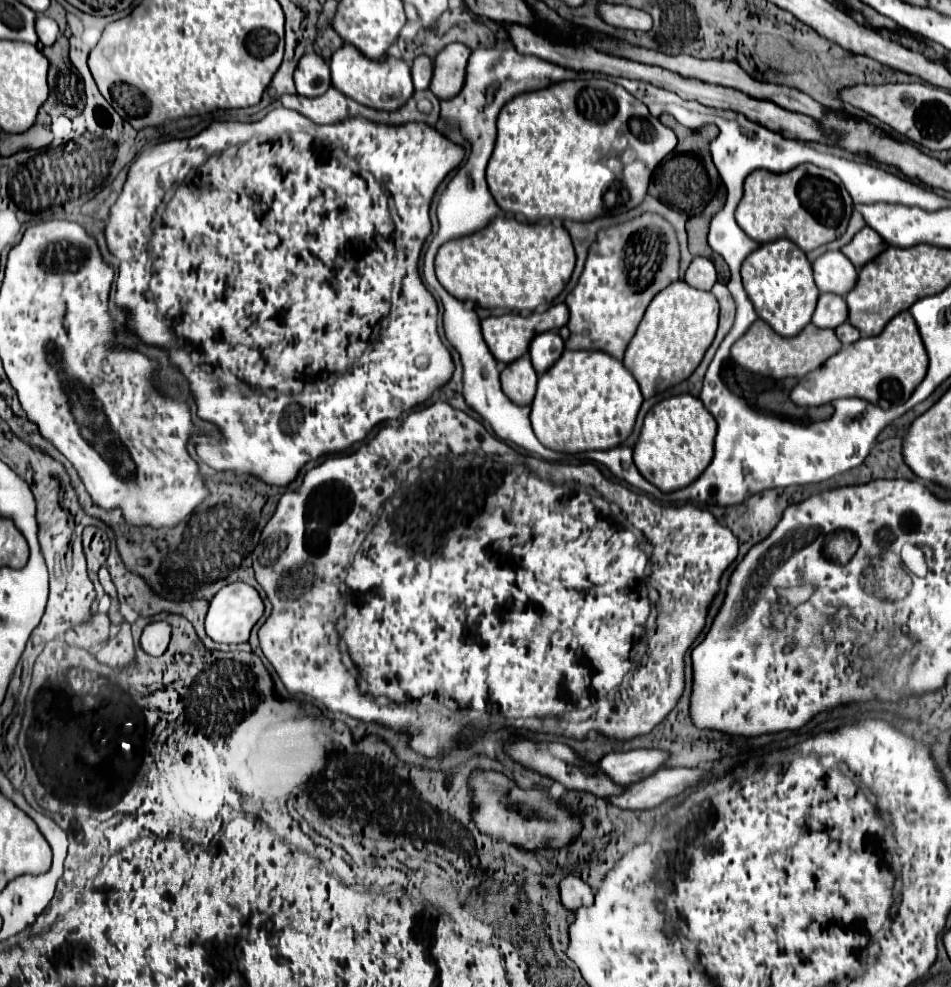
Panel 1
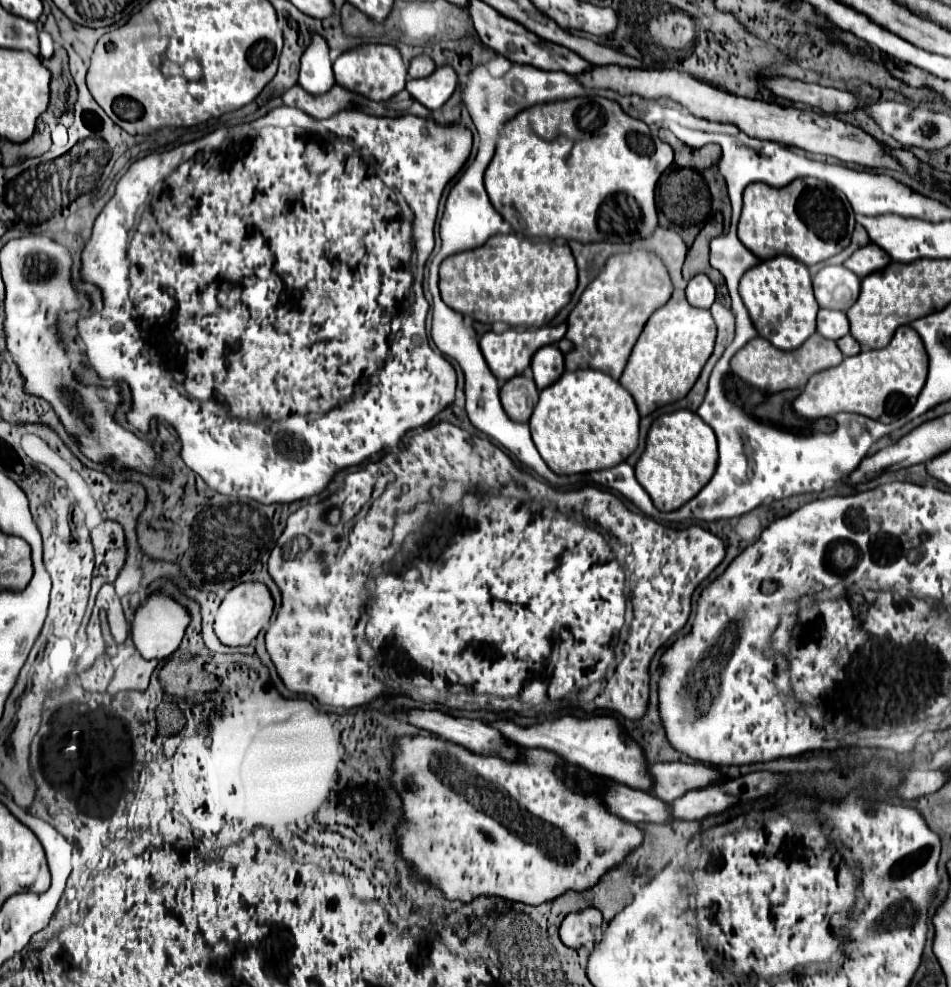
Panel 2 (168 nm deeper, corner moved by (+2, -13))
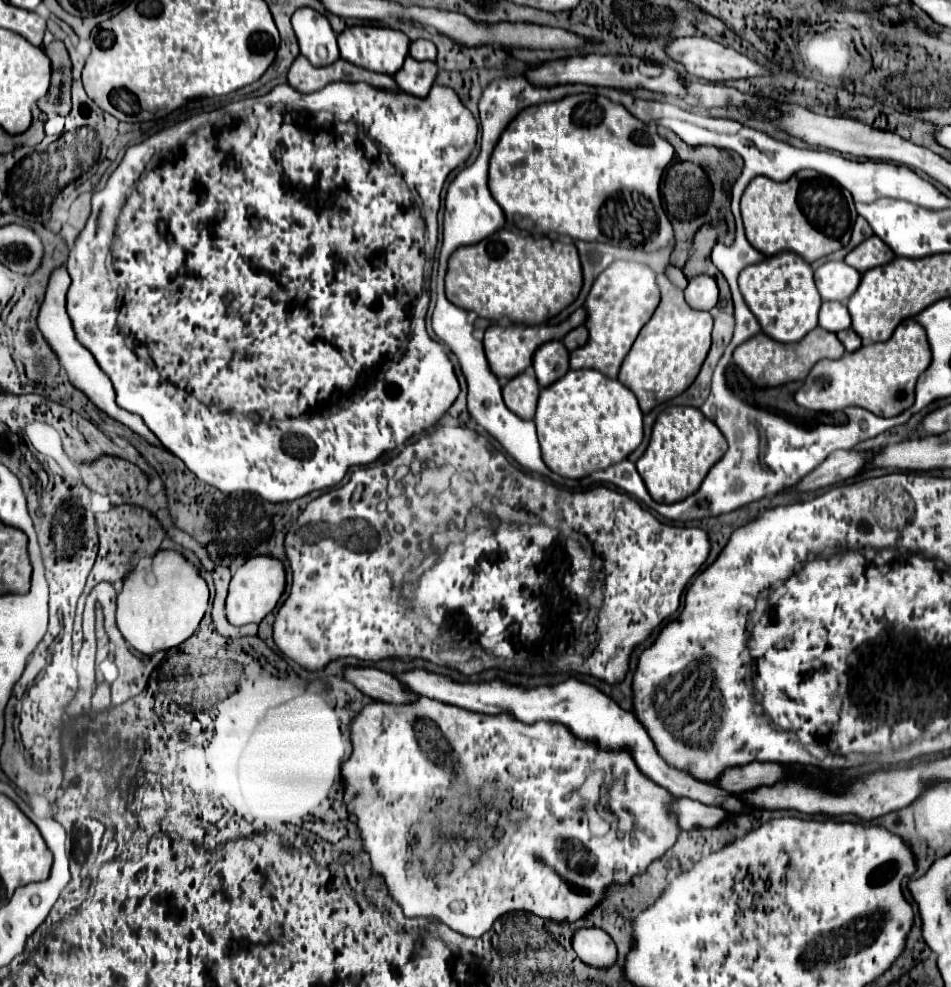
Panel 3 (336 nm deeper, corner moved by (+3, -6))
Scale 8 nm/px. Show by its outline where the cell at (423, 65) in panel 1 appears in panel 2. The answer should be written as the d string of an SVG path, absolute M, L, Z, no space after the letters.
M417 55L411 63L409 63L409 77L413 77L413 79L421 79L421 77L427 77L427 75L431 75L433 71L435 71L435 63L433 63L433 59L431 57L427 57L427 55Z

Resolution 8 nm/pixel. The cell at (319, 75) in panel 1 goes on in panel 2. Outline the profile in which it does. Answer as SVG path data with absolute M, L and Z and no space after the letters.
M319 33L311 35L309 47L307 47L305 55L301 57L299 85L313 95L321 95L335 85L329 45Z

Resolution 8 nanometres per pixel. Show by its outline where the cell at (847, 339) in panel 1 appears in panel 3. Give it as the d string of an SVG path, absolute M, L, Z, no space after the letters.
M852 328L842 330L842 332L838 332L836 336L838 336L838 340L844 344L846 352L854 352L854 350L858 350L858 348L860 348L860 336L858 336Z

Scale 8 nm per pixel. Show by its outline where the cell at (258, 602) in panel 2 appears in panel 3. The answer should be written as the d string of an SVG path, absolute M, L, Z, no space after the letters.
M254 556L248 560L248 564L242 564L232 580L230 580L230 590L226 598L226 618L232 626L244 626L244 624L260 624L260 620L274 610L278 598L284 592L286 584L286 574L284 566L280 560L272 560L266 556Z

